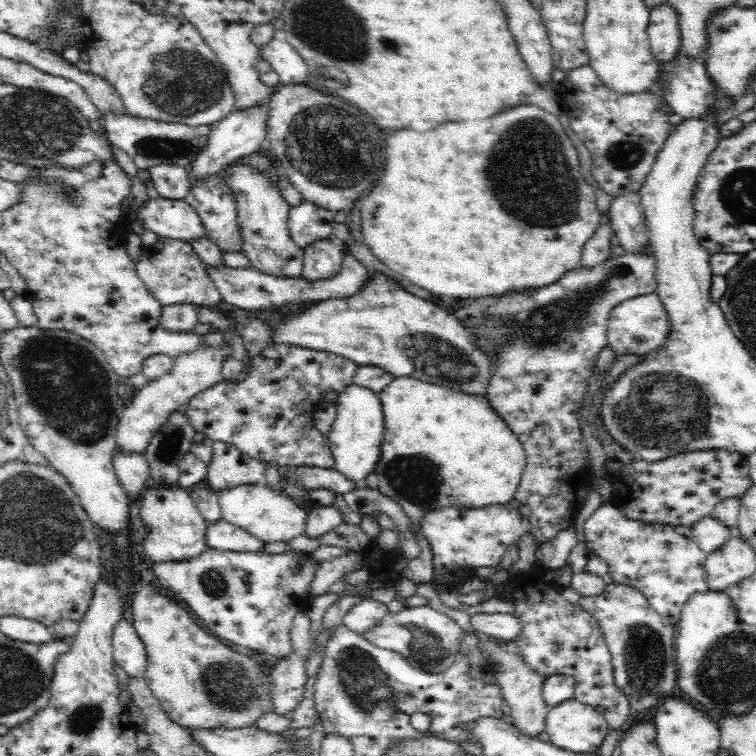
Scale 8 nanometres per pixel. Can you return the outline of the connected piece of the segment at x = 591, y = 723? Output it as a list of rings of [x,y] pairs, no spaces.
[[[575,698],[551,707],[545,720],[545,732],[554,746],[580,754],[598,752],[610,730],[596,709]]]

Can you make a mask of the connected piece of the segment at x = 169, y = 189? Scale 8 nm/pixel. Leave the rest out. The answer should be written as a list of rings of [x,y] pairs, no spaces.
[[[158,165],[149,171],[159,196],[184,201],[191,188],[188,168],[174,165]]]

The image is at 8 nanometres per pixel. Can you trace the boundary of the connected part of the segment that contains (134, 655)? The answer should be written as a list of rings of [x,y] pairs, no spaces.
[[[122,618],[112,635],[113,661],[128,676],[142,678],[147,669],[147,652],[144,643],[130,622]]]

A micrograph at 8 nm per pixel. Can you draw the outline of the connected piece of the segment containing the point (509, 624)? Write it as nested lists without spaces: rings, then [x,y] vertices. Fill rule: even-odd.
[[[475,613],[470,616],[470,624],[480,634],[494,636],[500,641],[516,638],[523,629],[512,613]]]

